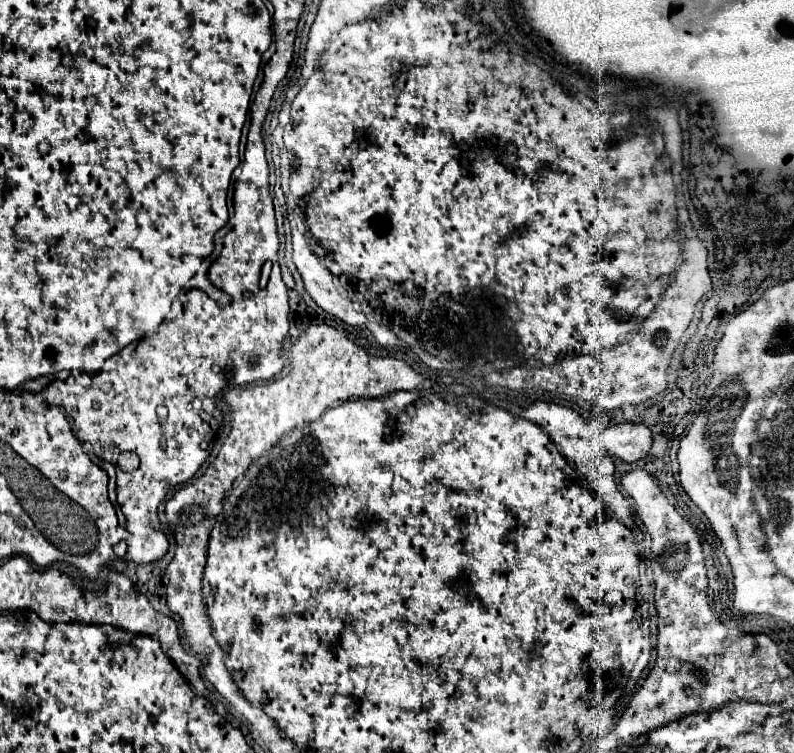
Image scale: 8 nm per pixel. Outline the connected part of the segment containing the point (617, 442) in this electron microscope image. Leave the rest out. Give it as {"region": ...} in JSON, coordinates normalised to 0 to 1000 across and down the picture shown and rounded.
{"region":[[[781,562],[758,575],[758,588],[768,604],[798,615],[816,604],[821,594],[821,572],[809,562]]]}

